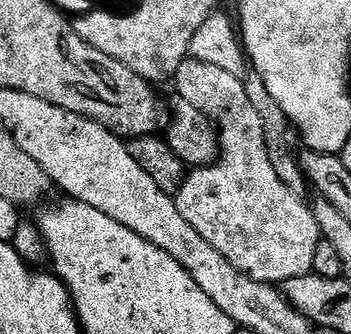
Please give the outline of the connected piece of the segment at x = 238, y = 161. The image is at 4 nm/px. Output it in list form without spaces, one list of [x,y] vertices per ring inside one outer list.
[[[186,59],[178,66],[174,77],[174,85],[180,93],[179,99],[190,102],[194,110],[200,110],[215,129],[220,139],[220,155],[218,162],[207,164],[205,168],[191,169],[185,175],[180,189],[174,193],[178,206],[178,214],[241,272],[263,284],[283,285],[290,278],[298,278],[312,271],[314,250],[322,239],[318,230],[318,222],[314,218],[311,207],[301,197],[290,194],[286,185],[278,178],[274,166],[270,166],[270,158],[266,155],[266,141],[262,139],[262,126],[258,122],[258,113],[246,95],[246,86],[241,77],[226,74],[226,70],[218,66],[210,66],[208,62]]]

